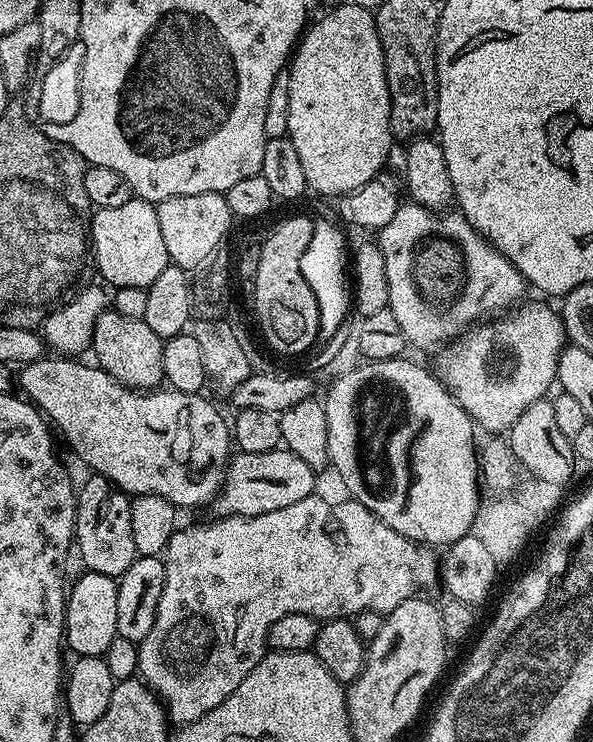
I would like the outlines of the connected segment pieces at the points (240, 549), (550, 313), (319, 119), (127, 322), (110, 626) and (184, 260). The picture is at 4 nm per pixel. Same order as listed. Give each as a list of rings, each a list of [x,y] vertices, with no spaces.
[[[313,494],[302,498],[302,502],[294,502],[294,506],[282,506],[282,510],[270,510],[270,514],[258,514],[257,516],[221,516],[212,518],[209,524],[192,524],[189,528],[177,527],[172,533],[168,547],[162,553],[164,562],[164,585],[162,586],[162,598],[158,598],[158,614],[154,626],[150,626],[150,634],[138,645],[140,649],[139,679],[143,680],[149,688],[155,692],[160,703],[164,705],[164,711],[173,725],[183,726],[193,724],[198,718],[210,714],[238,686],[242,686],[242,678],[262,662],[262,658],[269,651],[268,635],[270,626],[278,622],[278,618],[286,618],[286,614],[310,614],[318,621],[338,620],[341,618],[354,618],[360,612],[379,612],[387,614],[393,612],[402,602],[413,599],[419,588],[428,588],[438,580],[438,560],[431,556],[431,551],[425,550],[415,540],[407,540],[402,534],[398,534],[386,522],[382,522],[366,506],[351,498],[343,498],[337,504],[331,504],[323,500],[319,494]]]
[[[521,303],[519,306],[513,307],[511,310],[505,311],[503,314],[497,315],[495,318],[485,319],[483,322],[477,323],[468,329],[463,336],[451,341],[447,346],[439,349],[440,357],[436,360],[436,368],[434,374],[444,383],[444,388],[450,395],[462,406],[462,410],[466,410],[468,415],[472,417],[477,425],[480,424],[486,431],[492,432],[488,434],[504,434],[508,429],[514,426],[514,422],[518,422],[518,417],[522,415],[522,410],[526,410],[526,406],[534,406],[534,402],[545,399],[549,395],[548,387],[557,383],[556,371],[558,370],[558,362],[560,355],[563,354],[566,347],[566,337],[564,335],[564,323],[560,320],[560,313],[555,307],[551,308],[548,304],[528,304]]]
[[[355,2],[340,4],[314,24],[301,35],[287,69],[290,78],[290,122],[287,137],[294,142],[294,150],[298,150],[307,187],[322,196],[320,198],[339,198],[366,186],[366,182],[385,171],[388,151],[394,145],[392,99],[386,82],[382,42],[378,38],[373,9],[363,8]]]
[[[109,310],[98,318],[92,335],[91,355],[96,355],[95,363],[110,373],[118,382],[137,390],[155,390],[165,383],[162,370],[162,350],[164,341],[144,320],[125,318],[115,310]]]
[[[84,570],[71,581],[64,602],[66,648],[76,656],[103,656],[118,630],[118,583],[113,577]]]
[[[222,192],[178,194],[174,198],[159,201],[156,204],[156,213],[169,261],[185,270],[193,270],[205,261],[213,247],[222,238],[229,236],[234,225],[228,197]]]

